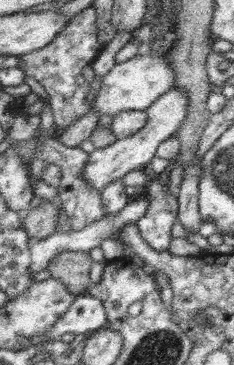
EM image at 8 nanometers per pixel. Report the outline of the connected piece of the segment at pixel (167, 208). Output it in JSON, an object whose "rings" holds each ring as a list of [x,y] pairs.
{"rings":[[[158,176],[151,177],[147,190],[150,201],[145,215],[137,220],[137,227],[151,248],[167,251],[173,238],[172,227],[179,222],[178,198],[168,191],[167,185],[159,183]]]}

